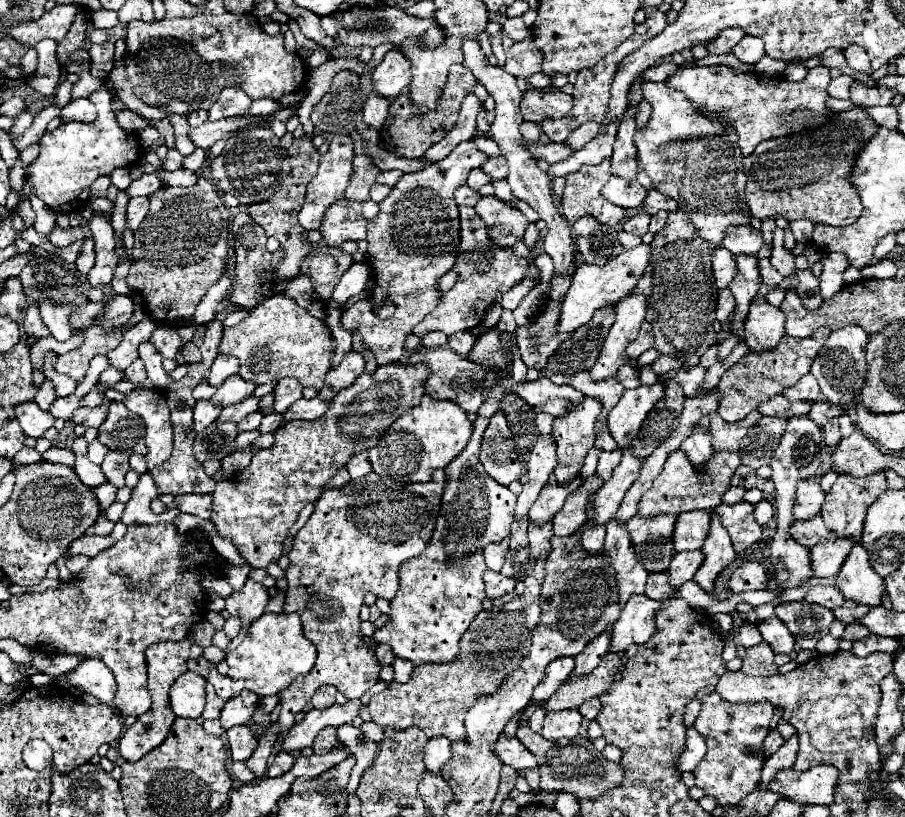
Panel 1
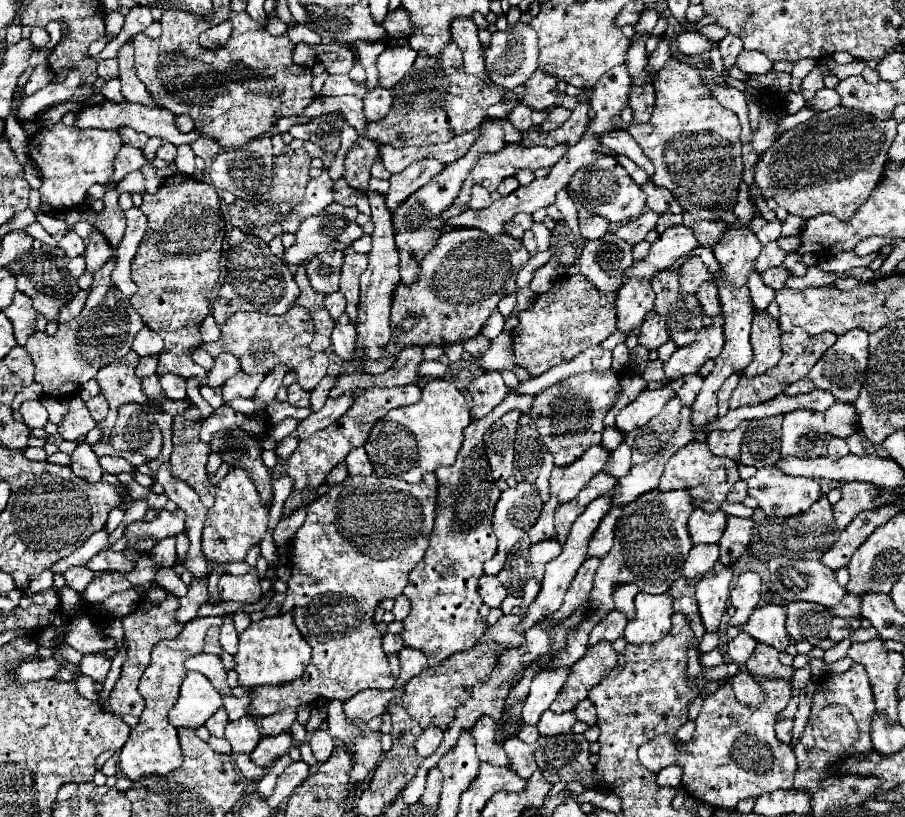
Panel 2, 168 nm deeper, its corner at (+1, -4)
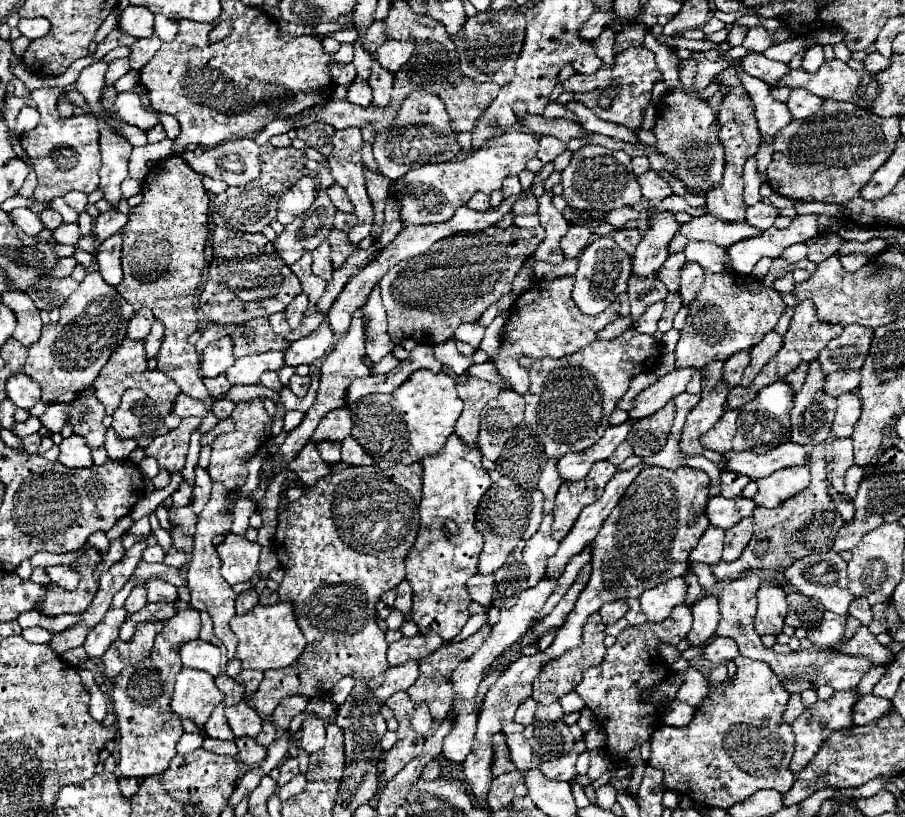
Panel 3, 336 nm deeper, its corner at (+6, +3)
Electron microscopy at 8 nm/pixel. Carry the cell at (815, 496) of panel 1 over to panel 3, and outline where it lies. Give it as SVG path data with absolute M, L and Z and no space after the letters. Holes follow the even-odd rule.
M806 465L794 469L780 469L778 473L762 477L756 483L758 483L758 493L754 497L756 505L776 507L782 501L790 499L794 493L804 491L810 483L810 473Z

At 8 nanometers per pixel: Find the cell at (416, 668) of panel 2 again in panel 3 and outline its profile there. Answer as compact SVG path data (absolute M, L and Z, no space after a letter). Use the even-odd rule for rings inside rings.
M436 633L428 635L414 635L414 637L402 637L400 641L392 643L388 649L388 663L400 665L410 659L424 659L436 649L444 645L442 637L436 637Z

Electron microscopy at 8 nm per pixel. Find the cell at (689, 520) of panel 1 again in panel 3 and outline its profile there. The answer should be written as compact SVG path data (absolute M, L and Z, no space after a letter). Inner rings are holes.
M710 497L706 505L706 515L714 527L730 529L734 527L740 519L750 517L754 511L756 503L746 497L736 497L736 499L724 499L724 497Z

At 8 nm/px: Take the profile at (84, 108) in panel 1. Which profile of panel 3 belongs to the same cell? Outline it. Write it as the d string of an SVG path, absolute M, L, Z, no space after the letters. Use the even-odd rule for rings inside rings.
M134 91L119 93L113 102L112 113L122 121L136 126L144 131L154 127L160 119L160 113L146 111L140 97Z

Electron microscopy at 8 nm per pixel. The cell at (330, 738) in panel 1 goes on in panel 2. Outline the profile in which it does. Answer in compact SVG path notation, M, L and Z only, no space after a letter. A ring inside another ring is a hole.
M315 730L311 740L309 740L309 746L311 746L311 750L313 750L313 754L319 762L325 762L331 756L333 748L335 748L333 738L329 736L327 730Z

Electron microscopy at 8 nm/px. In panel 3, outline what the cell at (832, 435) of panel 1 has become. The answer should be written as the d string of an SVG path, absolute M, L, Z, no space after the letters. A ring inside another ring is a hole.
M852 439L832 441L832 487L844 493L844 475L852 467Z

